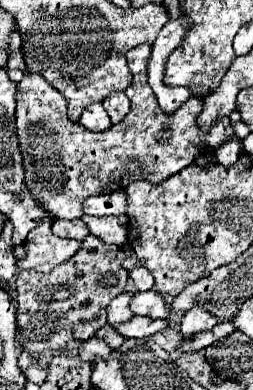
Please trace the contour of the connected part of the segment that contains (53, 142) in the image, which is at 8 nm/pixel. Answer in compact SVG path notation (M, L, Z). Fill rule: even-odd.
M142 43L128 51L128 67L134 75L126 89L132 101L130 113L124 121L112 125L102 133L92 133L80 123L72 123L66 115L66 99L38 73L26 73L18 83L16 91L16 127L20 149L24 155L26 187L38 199L38 203L48 209L58 219L80 219L82 203L90 195L104 195L126 189L128 183L138 179L148 179L150 183L160 183L184 167L192 165L198 155L206 149L212 153L224 139L232 139L232 123L228 117L220 119L212 131L200 131L198 115L204 107L202 99L188 99L176 113L166 115L154 91L148 85L146 65L152 45ZM168 129L170 139L162 145L156 141L156 133Z

